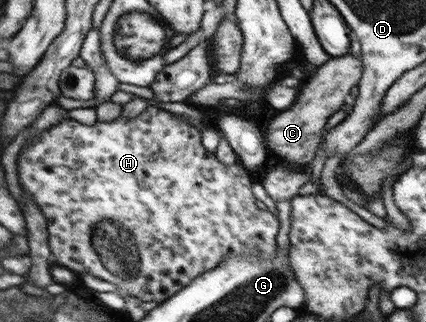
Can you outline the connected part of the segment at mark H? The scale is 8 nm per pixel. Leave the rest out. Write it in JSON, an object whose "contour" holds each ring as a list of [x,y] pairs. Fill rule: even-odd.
{"contour":[[[148,105],[144,112],[136,118],[118,117],[111,122],[96,121],[94,125],[84,125],[74,119],[66,118],[51,126],[48,130],[39,132],[22,147],[18,156],[18,180],[26,196],[32,196],[34,202],[46,218],[48,245],[53,254],[54,262],[73,270],[79,275],[92,274],[100,280],[114,284],[120,294],[127,294],[143,302],[156,301],[164,303],[168,298],[180,293],[181,288],[188,286],[198,275],[214,270],[229,256],[249,254],[263,256],[271,260],[277,249],[276,237],[280,222],[268,210],[260,210],[252,194],[252,178],[239,164],[224,166],[215,153],[210,152],[203,144],[201,131],[184,121],[180,115],[175,115],[159,107]]]}

